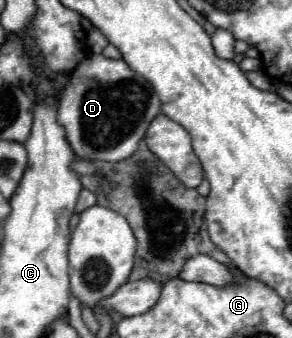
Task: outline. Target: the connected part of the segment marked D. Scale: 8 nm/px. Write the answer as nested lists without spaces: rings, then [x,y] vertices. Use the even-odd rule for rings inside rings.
[[[88,55],[72,71],[60,95],[58,121],[66,129],[68,143],[80,159],[124,161],[134,155],[148,125],[160,111],[160,101],[152,85],[134,73],[122,59]]]

